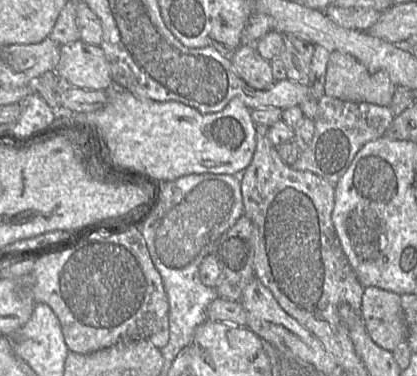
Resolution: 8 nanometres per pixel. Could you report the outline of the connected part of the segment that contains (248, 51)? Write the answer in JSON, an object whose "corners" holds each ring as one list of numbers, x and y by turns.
{"corners":[[241,44,232,54,231,62,238,76,256,90,269,89,276,82,270,61,261,57,254,44]]}

